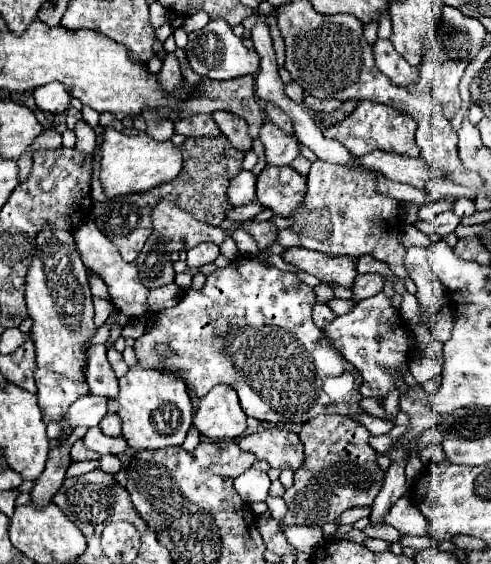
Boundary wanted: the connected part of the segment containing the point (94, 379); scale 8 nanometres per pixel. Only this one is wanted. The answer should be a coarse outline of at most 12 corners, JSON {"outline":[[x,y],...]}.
{"outline":[[106,346],[88,350],[86,382],[96,396],[116,398],[118,378]]}

